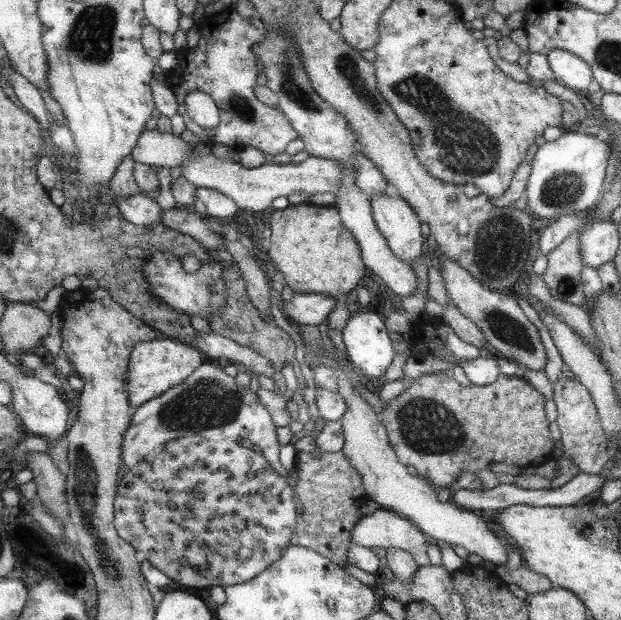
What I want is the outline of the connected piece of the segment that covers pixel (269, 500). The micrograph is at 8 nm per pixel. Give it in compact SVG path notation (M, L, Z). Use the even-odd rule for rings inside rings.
M185 436L185 438L177 438L177 440L167 442L167 446L156 446L153 454L147 454L137 465L125 469L121 473L118 479L117 498L114 502L114 526L117 533L129 542L137 552L143 552L143 554L139 554L141 559L149 561L163 574L166 574L172 584L173 582L177 582L177 584L183 584L183 586L189 586L189 588L207 588L207 586L219 586L223 588L247 582L253 577L257 577L267 566L277 561L290 545L299 514L299 502L295 501L295 487L291 486L291 482L288 482L287 478L281 476L273 466L270 466L267 461L263 460L263 455L254 448L248 449L242 447L239 443L229 442L229 440L211 442L211 440L205 440L201 436L193 436L193 438ZM191 444L195 448L195 460L197 460L195 466L191 464ZM185 468L189 472L193 472L193 474L199 472L199 480L195 482L195 496L193 496L193 482L181 482L181 474L183 474Z

